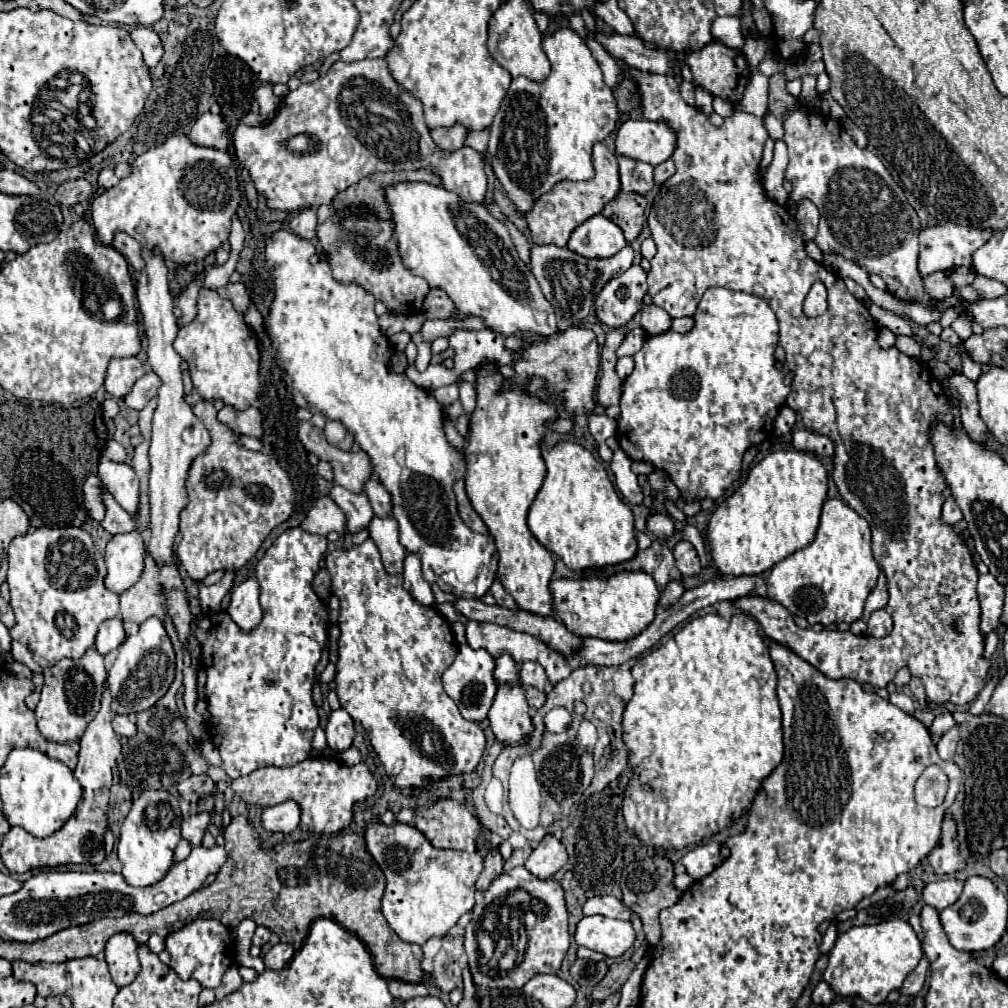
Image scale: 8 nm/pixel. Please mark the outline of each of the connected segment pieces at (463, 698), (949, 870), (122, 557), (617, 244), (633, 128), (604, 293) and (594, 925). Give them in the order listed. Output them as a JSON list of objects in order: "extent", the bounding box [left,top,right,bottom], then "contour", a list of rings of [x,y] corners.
[{"extent":[443,644,497,722],"contour":[[[469,644],[459,648],[455,662],[445,670],[445,674],[443,674],[445,692],[453,698],[453,702],[457,704],[463,718],[473,720],[473,722],[481,722],[487,718],[489,706],[493,704],[493,698],[497,692],[497,682],[493,678],[493,670],[495,670],[493,656],[487,650],[473,650]]]},{"extent":[921,814,965,874],"contour":[[[945,814],[941,822],[939,844],[921,860],[921,866],[925,872],[933,874],[955,874],[965,868],[965,860],[959,854],[957,826],[951,814]]]},{"extent":[105,528,145,594],"contour":[[[135,528],[133,532],[111,536],[105,548],[105,564],[107,564],[105,586],[115,594],[125,592],[141,576],[143,558],[145,558],[145,546],[139,528]]]},{"extent":[567,214,627,258],"contour":[[[595,214],[571,234],[567,246],[585,258],[611,258],[625,248],[627,242],[617,224],[601,214]]]},{"extent":[615,120,675,166],"contour":[[[627,120],[617,130],[615,154],[657,166],[673,156],[675,134],[669,126],[649,120]]]},{"extent":[595,264,645,328],"contour":[[[633,264],[627,272],[605,284],[595,298],[595,314],[609,328],[623,328],[639,312],[645,294],[645,270],[639,264]]]},{"extent":[575,916,635,958],"contour":[[[585,916],[575,930],[575,942],[609,958],[623,956],[635,940],[631,922],[603,916]]]}]

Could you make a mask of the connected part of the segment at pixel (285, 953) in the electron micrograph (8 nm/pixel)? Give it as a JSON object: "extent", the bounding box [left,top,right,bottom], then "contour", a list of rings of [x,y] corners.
{"extent":[263,942,295,970],"contour":[[[281,942],[281,944],[273,946],[273,948],[263,956],[263,960],[265,960],[265,966],[267,966],[267,968],[271,968],[271,970],[281,970],[281,968],[293,958],[293,954],[295,954],[295,950],[293,950],[289,944]]]}

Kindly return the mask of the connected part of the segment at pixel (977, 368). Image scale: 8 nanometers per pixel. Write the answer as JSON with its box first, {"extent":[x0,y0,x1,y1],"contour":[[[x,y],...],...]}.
{"extent":[957,342,987,382],"contour":[[[963,342],[957,344],[957,354],[961,356],[961,370],[963,370],[963,374],[965,374],[969,380],[977,382],[977,374],[981,374],[981,368],[987,368],[987,366],[975,362],[975,360],[969,356],[969,352],[965,350]]]}

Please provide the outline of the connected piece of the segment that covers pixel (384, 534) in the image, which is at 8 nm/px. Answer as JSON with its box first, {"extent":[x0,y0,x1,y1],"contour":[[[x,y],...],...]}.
{"extent":[369,516,407,574],"contour":[[[375,516],[373,522],[369,524],[369,538],[379,548],[385,570],[389,574],[401,574],[407,550],[399,542],[397,520],[395,518],[377,518]]]}

